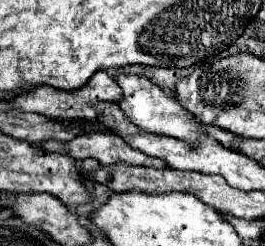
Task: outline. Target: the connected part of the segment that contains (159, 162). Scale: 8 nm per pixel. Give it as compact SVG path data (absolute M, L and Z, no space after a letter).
M83 133L75 137L73 141L61 143L61 141L45 141L39 143L47 151L57 151L63 155L71 155L77 161L83 161L85 157L99 159L101 165L111 165L117 161L125 161L129 165L149 165L155 169L165 169L167 163L163 159L147 157L145 153L139 153L131 149L119 135L115 133Z

